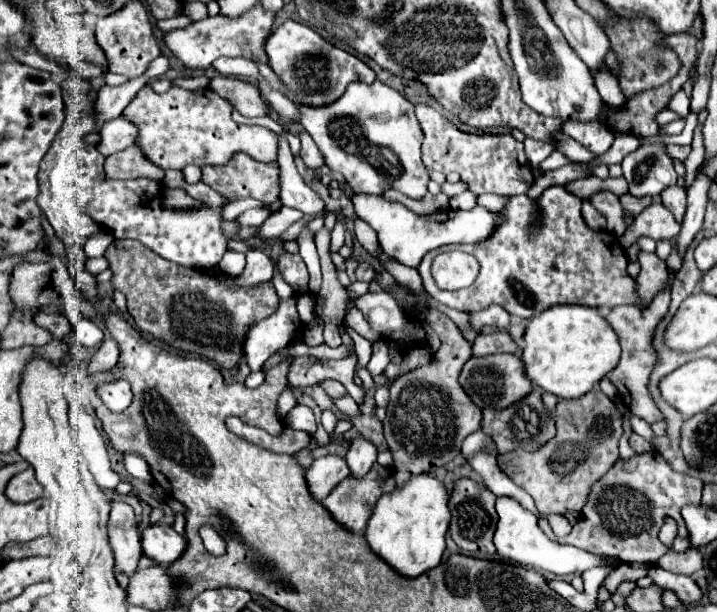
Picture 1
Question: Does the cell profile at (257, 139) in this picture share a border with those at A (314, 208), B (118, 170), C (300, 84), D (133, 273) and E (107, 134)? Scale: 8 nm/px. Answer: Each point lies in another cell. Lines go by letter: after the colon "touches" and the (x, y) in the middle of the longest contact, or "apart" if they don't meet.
A: touches (278, 147)
B: touches (149, 160)
C: apart
D: apart
E: touches (135, 125)

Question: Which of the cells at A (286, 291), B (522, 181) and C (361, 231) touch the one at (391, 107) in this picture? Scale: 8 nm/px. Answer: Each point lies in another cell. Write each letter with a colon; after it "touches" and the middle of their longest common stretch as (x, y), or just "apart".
A: apart
B: touches (422, 139)
C: apart

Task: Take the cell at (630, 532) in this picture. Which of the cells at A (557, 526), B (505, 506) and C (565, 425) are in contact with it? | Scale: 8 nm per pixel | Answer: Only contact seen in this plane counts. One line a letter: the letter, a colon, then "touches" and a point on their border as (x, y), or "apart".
A: touches (554, 532)
B: touches (566, 543)
C: touches (596, 481)

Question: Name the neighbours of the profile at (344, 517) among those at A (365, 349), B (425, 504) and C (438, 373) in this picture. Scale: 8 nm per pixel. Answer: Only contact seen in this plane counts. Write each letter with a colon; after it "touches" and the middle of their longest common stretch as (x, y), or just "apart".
A: apart
B: touches (374, 505)
C: touches (394, 477)

